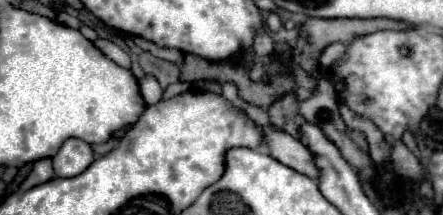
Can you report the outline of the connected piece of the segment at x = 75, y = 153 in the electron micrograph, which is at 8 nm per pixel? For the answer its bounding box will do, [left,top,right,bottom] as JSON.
[52,138,94,178]

